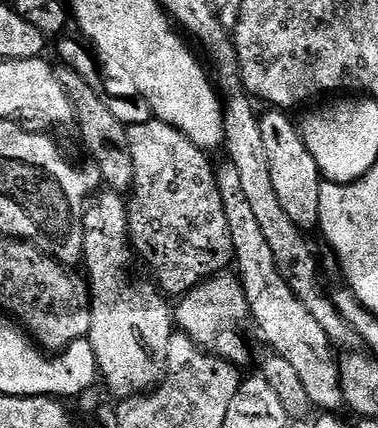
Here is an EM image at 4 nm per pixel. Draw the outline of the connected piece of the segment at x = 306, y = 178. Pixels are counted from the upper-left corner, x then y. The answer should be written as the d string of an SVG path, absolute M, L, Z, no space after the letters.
M270 109L259 118L260 137L264 141L264 153L268 153L268 173L272 173L272 185L276 188L276 198L288 217L304 233L318 227L320 217L320 189L324 182L322 170L316 165L316 157L308 153L308 145L302 140L297 122L289 119L282 109Z

